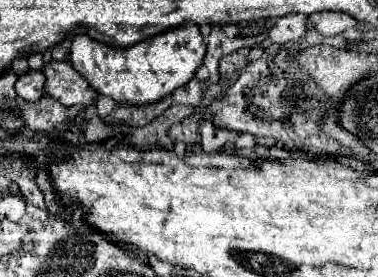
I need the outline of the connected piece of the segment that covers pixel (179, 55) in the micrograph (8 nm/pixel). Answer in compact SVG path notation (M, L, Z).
M183 24L131 48L109 48L101 42L97 44L89 36L75 36L69 60L97 94L109 96L119 104L151 104L173 94L173 90L195 78L205 52L199 28L195 24Z

